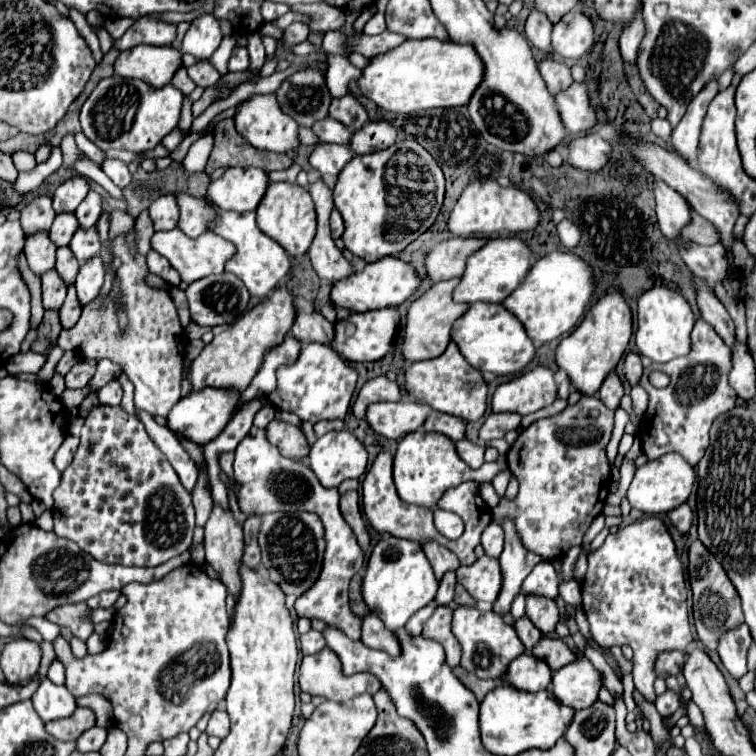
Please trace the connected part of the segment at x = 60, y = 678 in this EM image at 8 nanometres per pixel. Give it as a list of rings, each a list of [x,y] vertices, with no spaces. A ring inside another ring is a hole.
[[[54,660],[54,664],[48,670],[48,678],[54,684],[64,684],[64,664],[60,660]]]

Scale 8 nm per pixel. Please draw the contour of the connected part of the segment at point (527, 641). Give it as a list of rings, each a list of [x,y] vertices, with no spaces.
[[[522,616],[522,618],[518,618],[516,622],[514,622],[514,630],[518,632],[518,638],[522,640],[522,644],[526,646],[526,652],[530,652],[532,648],[534,648],[534,644],[540,640],[540,636],[542,636],[542,632],[526,618],[526,616]]]

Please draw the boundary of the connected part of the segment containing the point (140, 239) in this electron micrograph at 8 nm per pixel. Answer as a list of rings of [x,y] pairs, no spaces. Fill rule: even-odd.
[[[148,210],[143,211],[136,218],[136,229],[137,229],[137,249],[144,256],[147,256],[147,253],[150,250],[150,239],[154,234],[154,228],[152,221],[149,216]]]

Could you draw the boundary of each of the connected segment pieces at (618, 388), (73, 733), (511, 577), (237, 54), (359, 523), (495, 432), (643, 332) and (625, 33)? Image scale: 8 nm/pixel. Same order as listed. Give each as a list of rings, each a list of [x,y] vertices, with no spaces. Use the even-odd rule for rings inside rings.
[[[610,372],[610,374],[606,376],[606,382],[600,386],[600,390],[598,390],[596,396],[598,396],[602,402],[606,402],[606,406],[608,406],[610,410],[616,410],[618,404],[620,404],[622,394],[624,394],[624,388],[622,388],[620,376],[618,376],[616,372]]]
[[[76,708],[68,718],[46,722],[46,730],[58,740],[78,740],[86,730],[96,726],[96,714],[90,708]]]
[[[504,520],[504,534],[506,534],[506,540],[504,540],[504,550],[500,554],[504,586],[492,608],[496,614],[510,612],[510,604],[514,596],[520,592],[524,578],[532,572],[532,568],[538,562],[542,562],[542,558],[538,558],[536,554],[530,554],[530,550],[522,546],[522,540],[518,538],[518,532],[514,530],[514,522]]]
[[[234,48],[230,60],[228,60],[228,72],[240,72],[250,68],[250,58],[246,48]]]
[[[344,492],[342,494],[342,498],[340,498],[340,512],[342,512],[344,520],[350,524],[350,528],[354,530],[362,550],[368,550],[370,536],[368,536],[368,530],[366,530],[366,522],[364,522],[364,518],[360,514],[358,492]]]
[[[492,412],[480,428],[480,440],[488,442],[488,440],[504,438],[506,432],[516,430],[518,426],[520,426],[520,416],[518,414],[494,414]]]
[[[658,286],[646,290],[638,298],[638,330],[636,330],[636,346],[642,356],[648,356],[654,362],[668,362],[678,356],[686,356],[690,352],[690,332],[696,322],[692,306],[686,298],[670,288]]]
[[[638,10],[636,18],[622,30],[620,36],[620,52],[626,62],[636,64],[636,54],[642,38],[644,38],[644,20],[642,20],[642,10]]]

